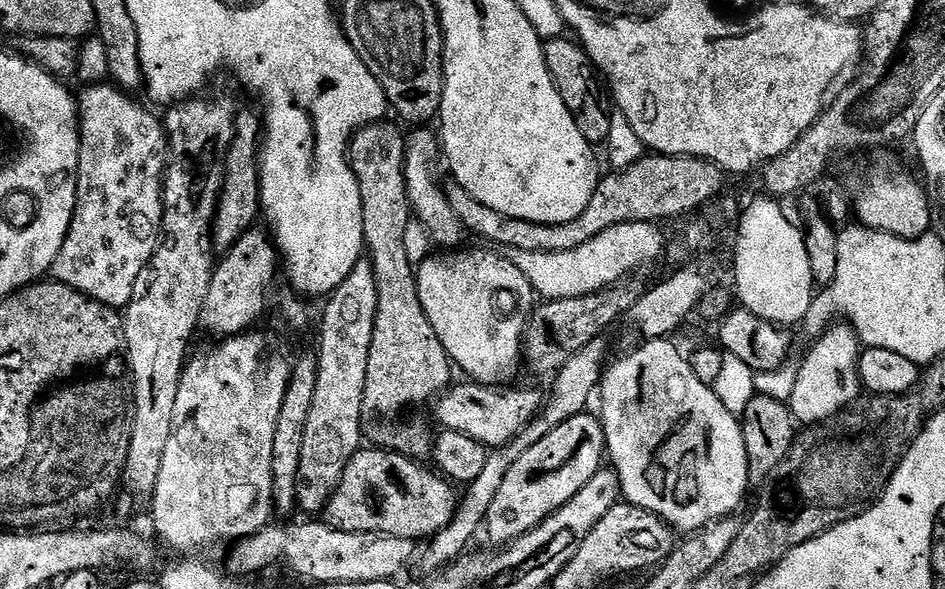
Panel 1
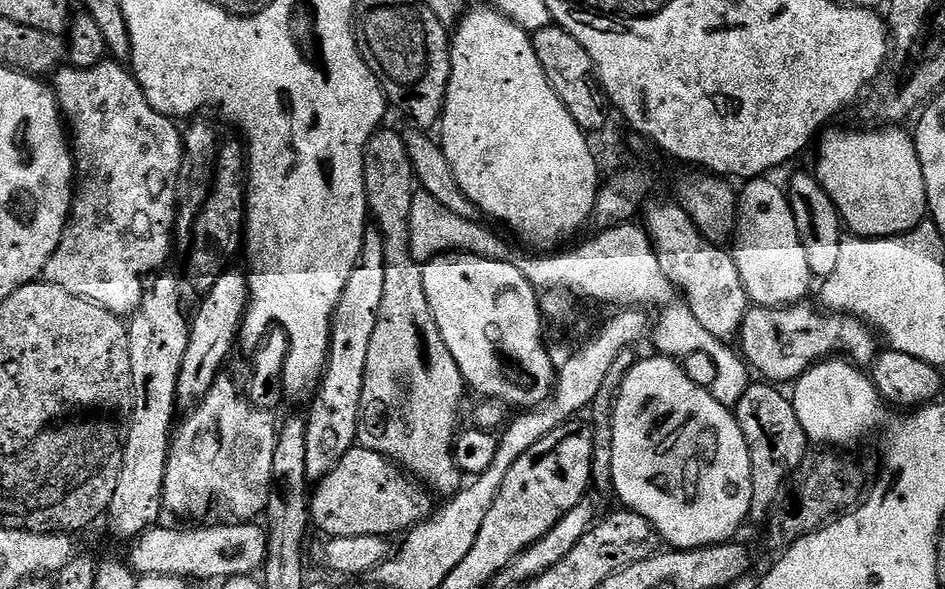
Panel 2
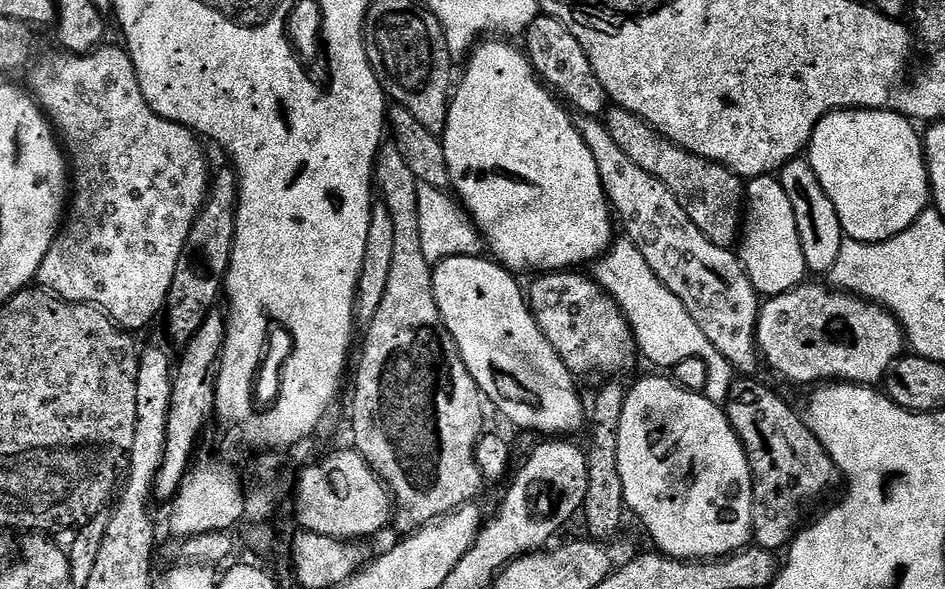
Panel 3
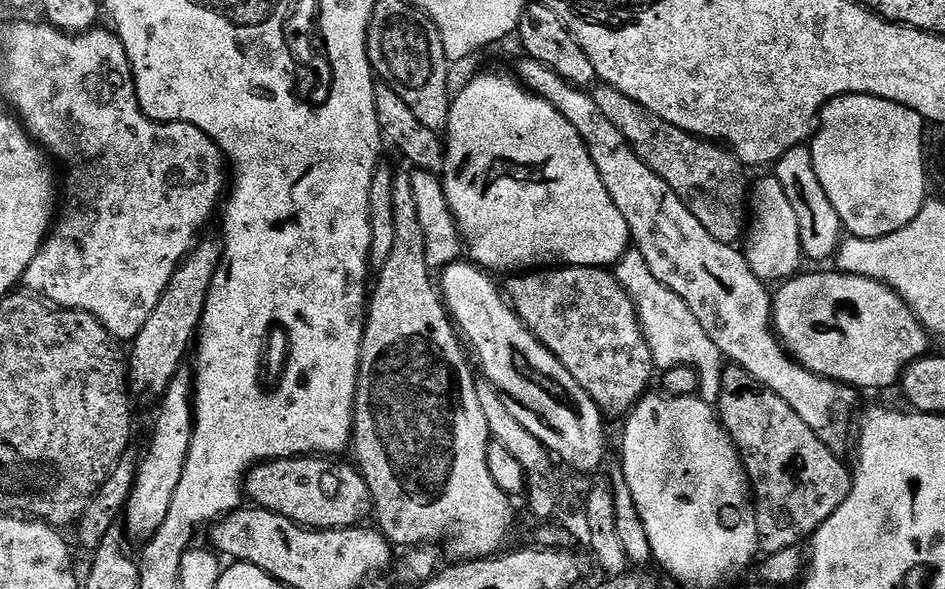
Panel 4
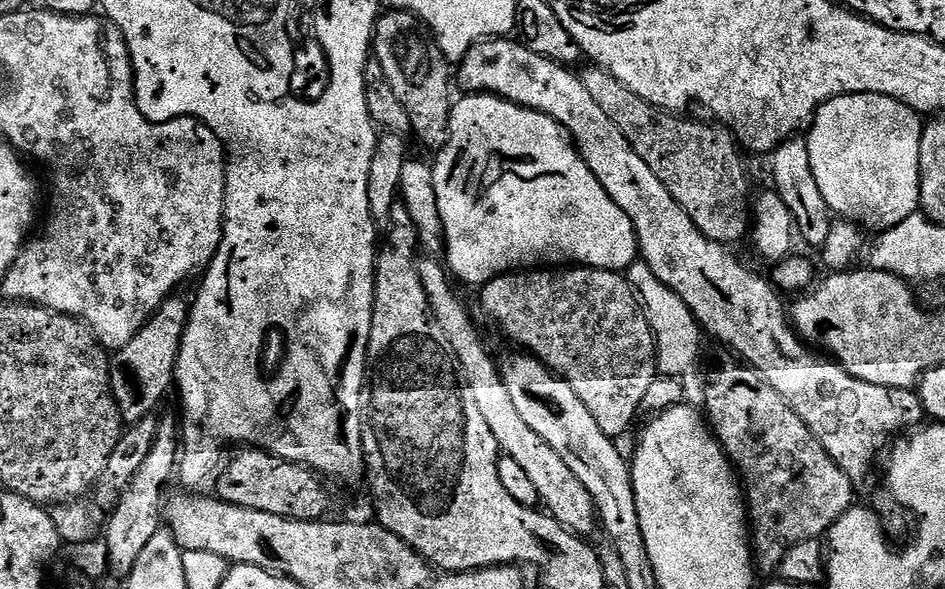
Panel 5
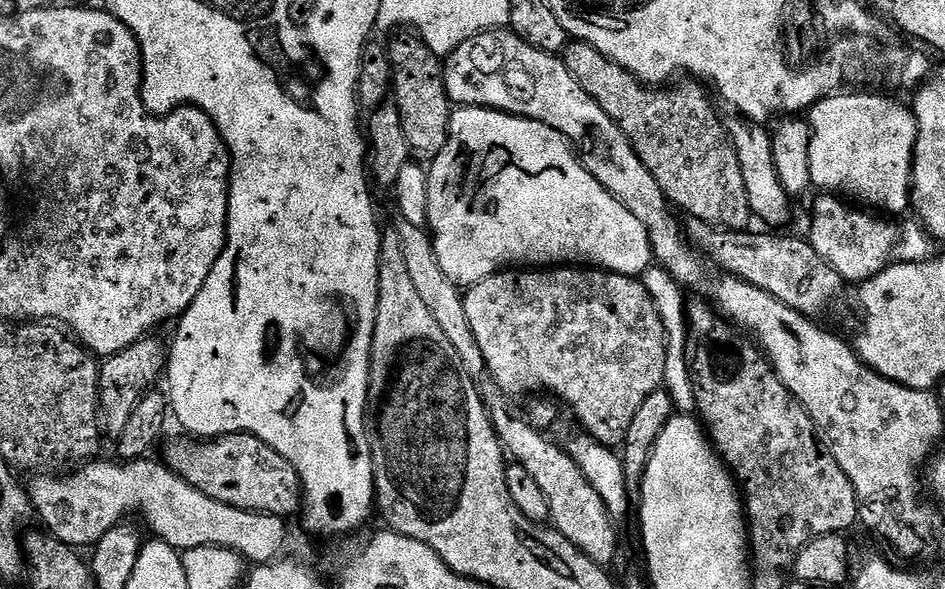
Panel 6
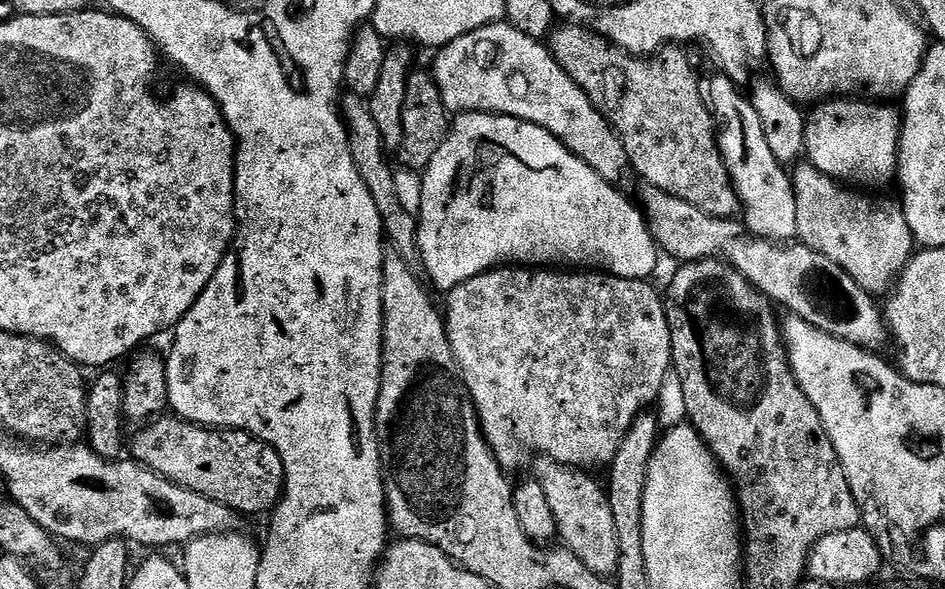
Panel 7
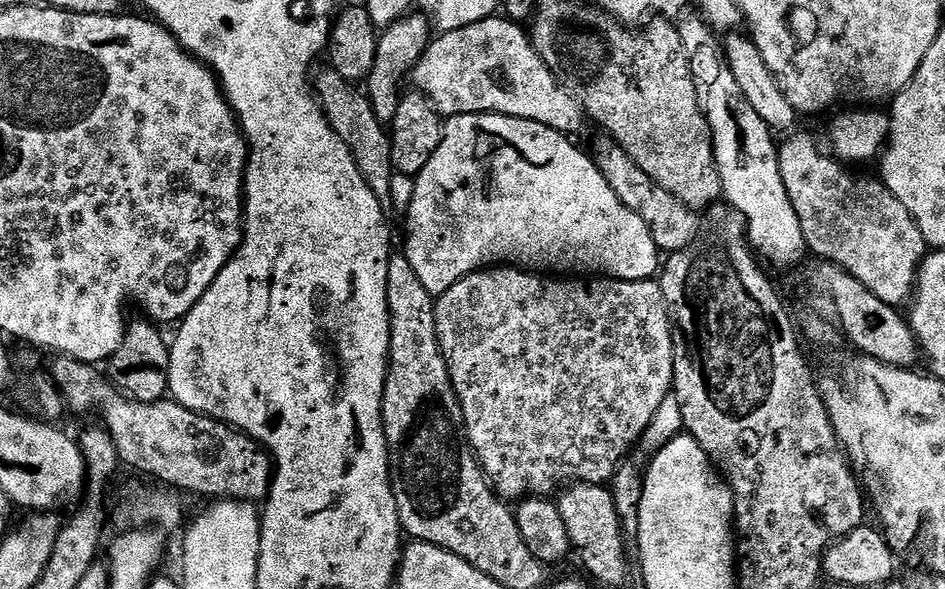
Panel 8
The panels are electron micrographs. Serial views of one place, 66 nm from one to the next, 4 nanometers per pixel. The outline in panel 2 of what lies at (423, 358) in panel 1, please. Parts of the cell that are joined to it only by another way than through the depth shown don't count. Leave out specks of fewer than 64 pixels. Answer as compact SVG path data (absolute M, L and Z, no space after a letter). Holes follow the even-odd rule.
M384 126L370 138L364 147L364 181L368 210L384 242L384 281L382 310L378 310L378 323L374 325L374 335L370 338L370 351L366 353L366 378L362 382L356 439L359 447L382 454L396 467L404 469L413 481L419 482L429 493L451 498L462 487L462 473L452 457L452 446L461 427L460 407L464 404L466 385L462 370L458 370L458 362L454 362L454 354L450 354L450 350L446 350L446 342L442 342L430 302L426 302L421 261L415 260L410 250L410 206L418 185L406 154L404 137L399 131L391 132L388 126Z

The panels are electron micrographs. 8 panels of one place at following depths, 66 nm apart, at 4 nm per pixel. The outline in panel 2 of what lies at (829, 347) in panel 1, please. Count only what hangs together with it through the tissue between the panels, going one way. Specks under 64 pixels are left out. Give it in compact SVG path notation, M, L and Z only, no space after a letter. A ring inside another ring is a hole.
M829 358L807 368L791 385L794 414L798 414L798 422L802 422L802 430L809 441L816 443L817 440L824 444L820 446L835 446L844 450L847 444L858 443L883 422L885 401L881 400L872 384L871 375L864 373L863 376L860 372L863 371L847 358Z

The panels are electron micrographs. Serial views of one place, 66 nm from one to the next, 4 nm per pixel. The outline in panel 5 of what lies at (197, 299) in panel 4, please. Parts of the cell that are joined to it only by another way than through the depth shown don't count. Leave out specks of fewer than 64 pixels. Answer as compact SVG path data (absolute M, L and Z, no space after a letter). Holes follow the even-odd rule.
M180 294L169 296L166 302L162 302L162 306L158 306L156 313L144 323L142 330L138 330L138 334L134 334L134 338L130 338L130 342L126 342L126 346L119 348L111 357L112 396L116 399L121 420L135 422L141 420L143 416L153 415L157 411L155 408L163 402L168 388L170 392L176 379L176 363L178 362L184 331L188 325L189 311L190 304L187 299L184 301Z

